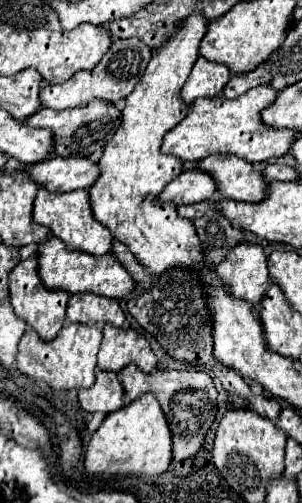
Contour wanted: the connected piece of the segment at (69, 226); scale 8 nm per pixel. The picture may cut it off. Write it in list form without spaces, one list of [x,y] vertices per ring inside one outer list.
[[[39,187],[35,203],[33,203],[33,219],[39,225],[49,227],[53,231],[53,235],[59,237],[69,249],[85,251],[95,257],[101,257],[111,251],[113,237],[111,237],[109,229],[93,217],[87,189],[77,189],[77,191],[69,191],[69,193],[53,193],[53,191],[47,191],[45,187]]]

